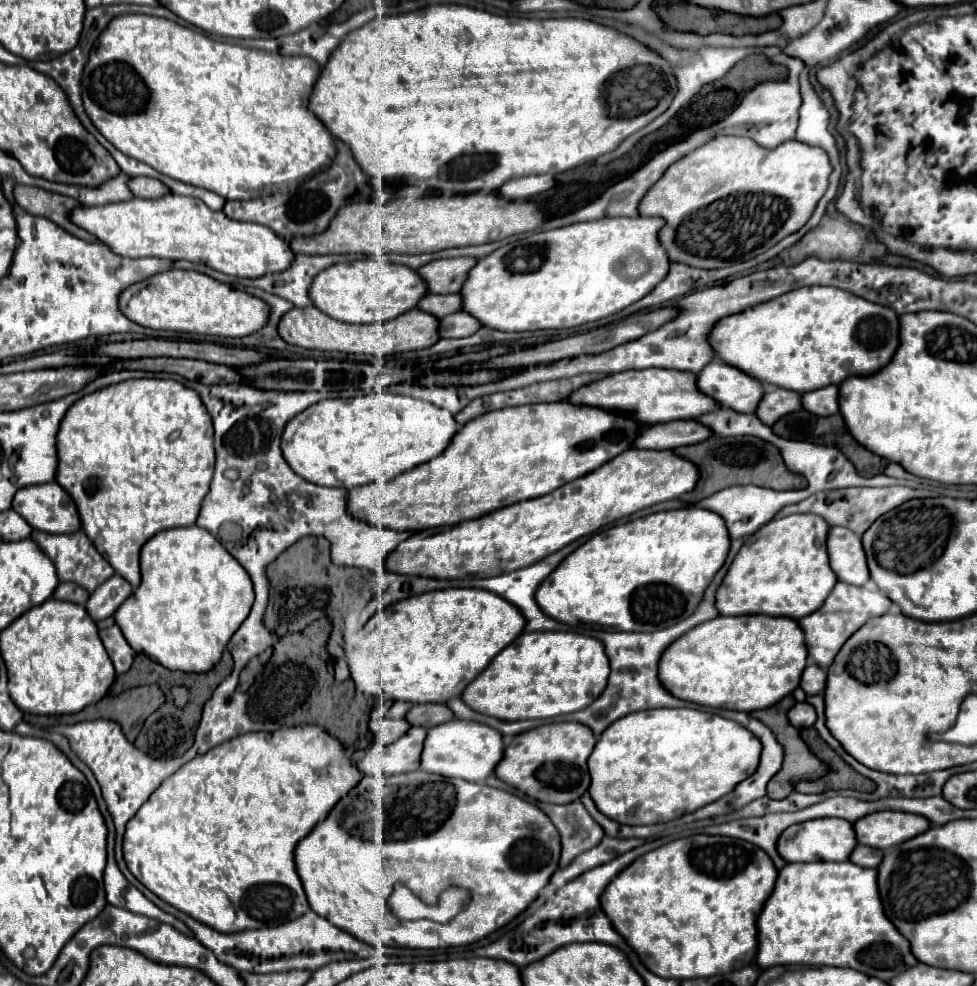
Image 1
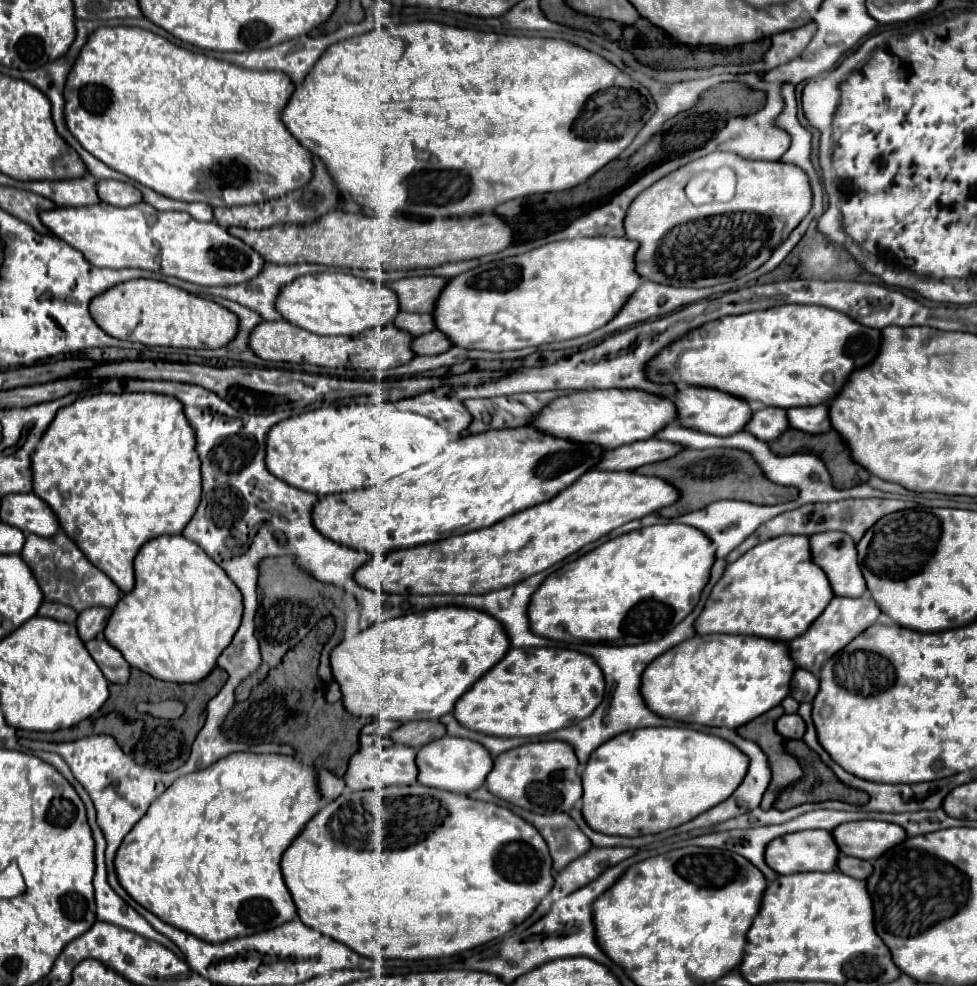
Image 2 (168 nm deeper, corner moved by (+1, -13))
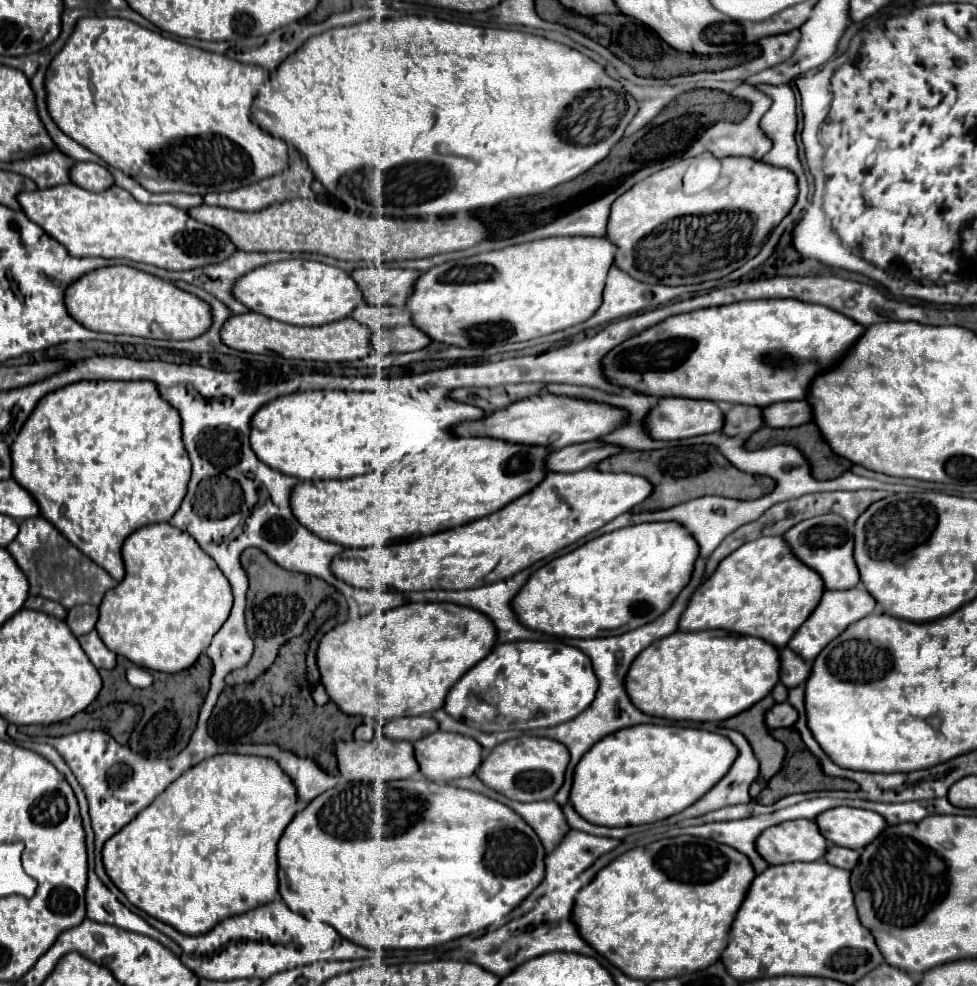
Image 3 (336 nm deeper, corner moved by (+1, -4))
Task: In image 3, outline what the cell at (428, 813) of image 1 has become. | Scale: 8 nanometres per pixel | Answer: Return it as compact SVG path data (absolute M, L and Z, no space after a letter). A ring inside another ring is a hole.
M344 779L338 781L336 787L324 791L318 795L304 811L296 813L290 825L286 827L284 835L278 841L278 891L284 903L294 911L310 919L318 919L322 923L332 925L344 939L368 947L368 949L426 949L436 947L446 941L458 939L462 935L474 933L478 929L488 927L496 919L508 915L514 907L518 907L534 887L540 885L544 879L544 847L538 839L538 835L516 815L510 807L488 799L480 793L458 789L452 785L438 785L428 779L404 779L404 781L388 781L384 785L372 785L370 783L348 783Z

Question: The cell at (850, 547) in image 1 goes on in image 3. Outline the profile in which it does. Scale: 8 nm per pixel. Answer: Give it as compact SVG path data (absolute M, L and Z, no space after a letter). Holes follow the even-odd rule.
M818 515L812 519L806 519L804 523L796 523L796 527L790 527L782 537L790 545L796 559L800 559L806 567L814 569L822 581L824 589L852 589L858 585L860 575L852 557L854 549L854 527L840 519L840 515Z

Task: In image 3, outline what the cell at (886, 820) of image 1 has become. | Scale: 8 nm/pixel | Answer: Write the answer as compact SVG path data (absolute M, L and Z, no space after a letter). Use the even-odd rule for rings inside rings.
M834 807L822 811L816 817L816 825L820 827L820 833L824 835L826 841L860 851L868 843L872 843L876 835L884 831L886 821L874 811L854 807Z

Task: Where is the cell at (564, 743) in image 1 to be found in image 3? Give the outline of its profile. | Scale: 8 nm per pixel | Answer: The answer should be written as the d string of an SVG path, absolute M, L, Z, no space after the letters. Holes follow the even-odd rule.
M516 737L510 739L506 743L500 743L498 747L494 747L488 757L482 761L480 769L478 769L478 779L506 795L508 799L516 799L516 801L544 801L544 799L552 799L558 789L564 783L564 771L566 765L570 761L568 749L552 739L544 739L544 737Z

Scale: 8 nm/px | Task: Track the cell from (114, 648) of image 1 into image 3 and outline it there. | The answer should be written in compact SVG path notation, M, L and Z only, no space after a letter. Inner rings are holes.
M90 631L88 635L78 637L78 643L96 669L112 669L116 665L116 655L102 643L96 631Z

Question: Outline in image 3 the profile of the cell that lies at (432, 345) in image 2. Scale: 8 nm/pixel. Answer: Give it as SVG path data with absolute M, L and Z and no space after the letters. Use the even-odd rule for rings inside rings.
M414 325L376 329L372 335L372 349L376 353L408 353L424 349L428 343L430 343L428 335L424 335Z

